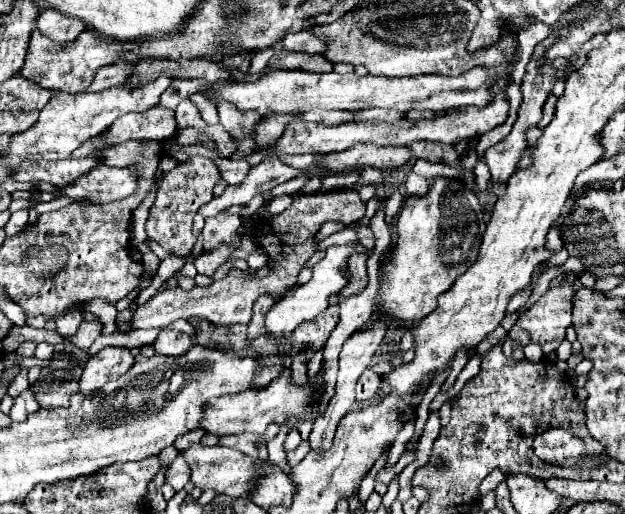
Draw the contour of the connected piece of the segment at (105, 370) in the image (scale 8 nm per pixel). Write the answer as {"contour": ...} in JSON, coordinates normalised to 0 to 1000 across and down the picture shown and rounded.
{"contour":[[[170,675],[157,683],[131,718],[131,733],[125,741],[128,765],[144,768],[163,757],[173,741],[198,730],[214,706],[214,691],[202,675]]]}

